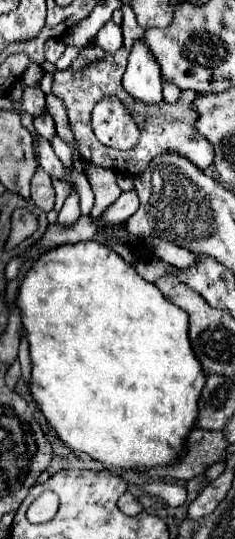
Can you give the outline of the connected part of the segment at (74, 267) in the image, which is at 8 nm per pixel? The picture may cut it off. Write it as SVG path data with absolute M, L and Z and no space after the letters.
M95 239L85 241L85 243L75 243L75 245L61 245L57 249L51 249L49 253L45 253L43 259L39 259L27 273L27 277L19 289L17 305L23 315L23 327L27 331L31 363L33 363L31 383L29 383L31 395L33 395L35 403L39 405L41 413L45 415L47 423L53 427L57 437L69 449L83 451L83 453L91 455L95 461L103 463L105 469L117 471L117 473L143 471L143 469L147 471L153 467L171 467L179 461L181 453L185 451L189 431L195 427L197 413L199 413L197 399L205 385L205 373L203 373L201 363L195 357L191 341L189 341L189 315L185 315L185 311L181 307L177 307L169 299L165 299L165 295L153 283L139 277L137 271L131 265L127 265L111 247L107 247Z

